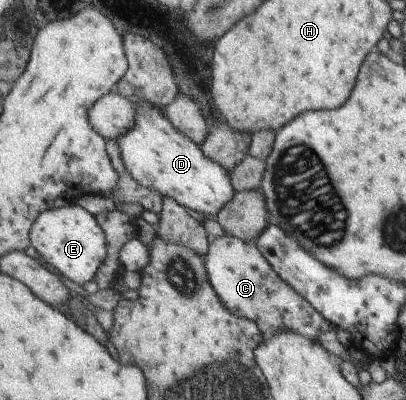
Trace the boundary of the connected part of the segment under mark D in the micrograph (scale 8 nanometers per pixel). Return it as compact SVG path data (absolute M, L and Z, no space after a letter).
M137 102L135 126L131 130L127 130L127 134L117 138L116 141L119 144L119 148L121 148L121 156L123 156L125 168L145 188L153 188L153 190L157 190L163 196L169 196L169 198L177 200L183 206L191 208L191 210L198 210L201 214L207 216L218 216L235 198L237 192L232 182L232 174L227 172L226 167L222 163L215 162L215 160L211 162L211 158L207 158L207 154L203 152L203 148L199 146L199 143L192 138L187 138L187 135L183 134L183 131L180 131L170 121L165 115L164 108L154 106L151 102Z

